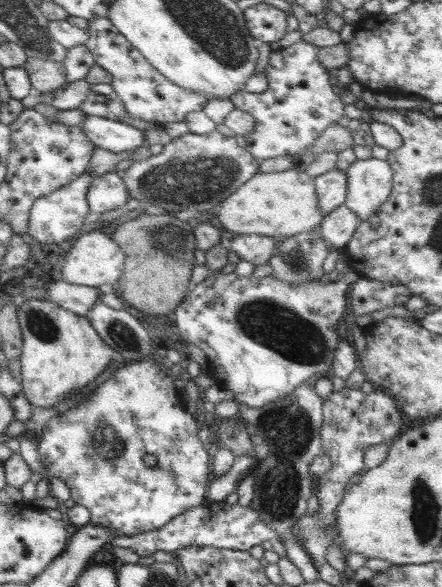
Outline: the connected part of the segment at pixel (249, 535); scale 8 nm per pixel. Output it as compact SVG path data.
M209 501L198 508L190 509L187 513L175 516L165 526L149 532L141 532L135 536L113 536L111 544L121 548L133 550L137 556L141 556L143 562L150 561L151 556L157 550L173 552L186 546L215 546L217 548L230 548L231 550L248 551L251 547L261 545L265 540L280 545L283 538L267 528L265 522L257 516L250 507L230 505L227 502Z

